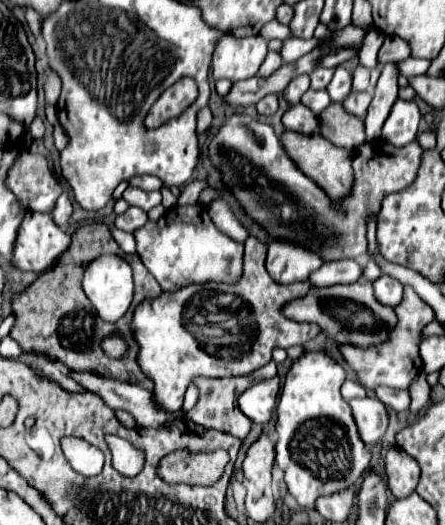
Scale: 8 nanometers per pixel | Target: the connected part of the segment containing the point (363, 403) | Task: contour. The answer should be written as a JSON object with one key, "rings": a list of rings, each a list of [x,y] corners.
{"rings":[[[365,396],[365,398],[353,398],[349,400],[355,422],[359,426],[361,432],[361,440],[365,440],[365,444],[375,444],[381,440],[381,436],[387,430],[387,408],[385,404],[381,404],[377,398],[373,396]]]}

